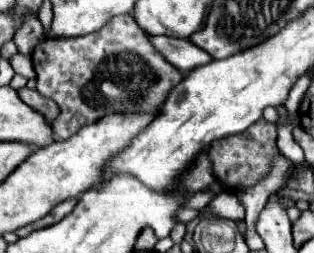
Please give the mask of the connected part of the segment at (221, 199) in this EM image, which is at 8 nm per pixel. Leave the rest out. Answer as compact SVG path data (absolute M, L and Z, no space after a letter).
M220 193L207 205L214 215L233 221L244 220L244 206L235 194Z

